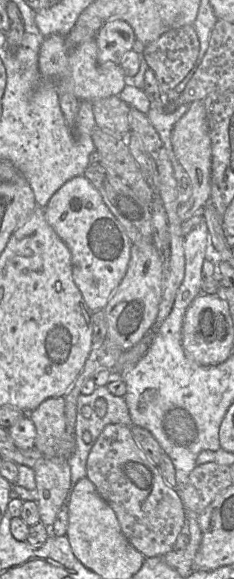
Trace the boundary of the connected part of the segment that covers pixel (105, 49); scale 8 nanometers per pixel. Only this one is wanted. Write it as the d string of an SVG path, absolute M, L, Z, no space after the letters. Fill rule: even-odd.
M107 21L96 35L98 64L112 62L120 65L123 55L133 49L135 40L134 31L126 21Z

